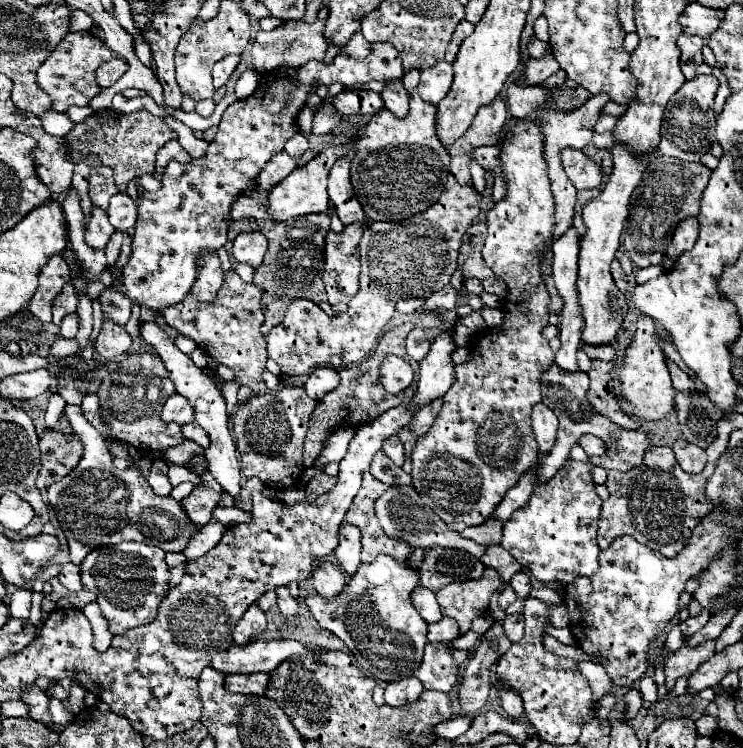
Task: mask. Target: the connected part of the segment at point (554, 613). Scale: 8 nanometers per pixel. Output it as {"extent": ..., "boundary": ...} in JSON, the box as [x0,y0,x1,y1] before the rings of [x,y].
{"extent":[550,604,568,628],"boundary":[[[556,604],[556,606],[550,606],[550,624],[556,626],[556,628],[564,628],[568,626],[568,610],[564,604]]]}

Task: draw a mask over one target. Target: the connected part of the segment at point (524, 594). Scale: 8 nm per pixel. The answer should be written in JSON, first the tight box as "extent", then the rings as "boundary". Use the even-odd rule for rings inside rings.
{"extent":[510,572,532,598],"boundary":[[[518,572],[518,574],[510,580],[510,584],[512,584],[512,588],[516,590],[518,598],[528,598],[528,594],[530,594],[530,590],[532,590],[532,584],[530,584],[530,578],[528,578],[524,572]]]}

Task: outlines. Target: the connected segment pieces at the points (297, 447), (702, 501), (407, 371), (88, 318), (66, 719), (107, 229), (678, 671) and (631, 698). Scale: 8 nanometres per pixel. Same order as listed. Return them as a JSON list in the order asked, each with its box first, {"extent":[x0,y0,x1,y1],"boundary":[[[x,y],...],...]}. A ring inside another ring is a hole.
[{"extent":[230,386,316,490],"boundary":[[[284,386],[278,390],[268,390],[248,398],[236,408],[230,418],[232,436],[238,446],[244,476],[260,478],[266,486],[274,490],[286,490],[300,482],[302,464],[302,446],[306,436],[308,418],[316,408],[316,400],[308,398],[302,386]]]},{"extent":[598,448,714,558],"boundary":[[[652,448],[646,452],[640,466],[628,472],[608,472],[606,486],[610,490],[610,498],[602,504],[598,524],[600,550],[606,550],[612,540],[628,534],[640,544],[672,558],[680,548],[684,548],[696,524],[714,510],[714,504],[706,498],[704,474],[684,472],[676,462],[672,448]]]},{"extent":[380,354,414,394],"boundary":[[[388,354],[380,364],[380,381],[390,394],[398,394],[408,388],[414,379],[414,371],[404,359]]]},{"extent":[76,292,92,352],"boundary":[[[78,292],[78,298],[80,298],[80,308],[78,308],[78,314],[80,314],[80,330],[78,330],[76,340],[78,340],[80,352],[82,352],[82,348],[88,342],[88,336],[92,332],[92,302],[82,292]]]},{"extent":[48,698,74,727],"boundary":[[[52,698],[50,704],[48,704],[48,714],[51,716],[52,723],[66,727],[72,720],[74,720],[74,714],[66,710],[62,706],[60,700]]]},{"extent":[86,208,114,250],"boundary":[[[92,208],[92,216],[90,216],[90,224],[86,228],[86,244],[90,248],[96,248],[96,250],[104,250],[104,246],[108,244],[110,236],[114,234],[114,228],[112,224],[108,222],[108,216],[106,212],[100,212],[100,208]]]},{"extent":[664,640,716,690],"boundary":[[[708,640],[696,648],[690,648],[690,646],[682,646],[678,652],[674,652],[668,660],[666,660],[666,666],[664,666],[664,672],[666,672],[666,688],[672,690],[674,688],[674,682],[676,678],[684,676],[688,678],[692,672],[696,672],[696,668],[708,660],[710,656],[714,656],[716,650],[714,650],[714,640]]]},{"extent":[624,688,644,720],"boundary":[[[630,688],[630,690],[628,690],[628,694],[624,696],[624,702],[626,702],[624,716],[626,716],[628,720],[632,720],[632,718],[638,714],[638,710],[644,706],[644,700],[642,700],[642,696],[640,696],[640,692],[638,692],[636,688]]]}]

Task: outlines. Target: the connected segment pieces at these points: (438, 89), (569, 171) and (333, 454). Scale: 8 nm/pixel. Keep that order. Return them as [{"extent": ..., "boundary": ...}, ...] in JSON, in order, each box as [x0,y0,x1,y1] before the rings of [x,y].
[{"extent":[418,60,452,104],"boundary":[[[442,60],[440,64],[422,70],[418,94],[422,96],[422,100],[438,104],[448,94],[450,84],[452,84],[452,66],[446,60]]]},{"extent":[560,148,602,190],"boundary":[[[564,148],[560,152],[562,168],[576,190],[598,188],[602,184],[602,168],[590,160],[584,152],[574,148]]]},{"extent":[317,427,354,464],"boundary":[[[340,427],[328,438],[328,444],[324,447],[317,460],[322,464],[329,462],[340,462],[348,450],[351,438],[354,435],[352,428]]]}]

